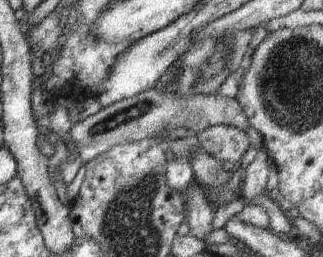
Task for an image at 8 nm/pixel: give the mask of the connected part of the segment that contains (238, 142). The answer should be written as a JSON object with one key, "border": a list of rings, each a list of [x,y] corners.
{"border":[[[232,126],[209,127],[196,137],[201,141],[202,150],[221,163],[231,161],[239,164],[250,147],[245,131]]]}

